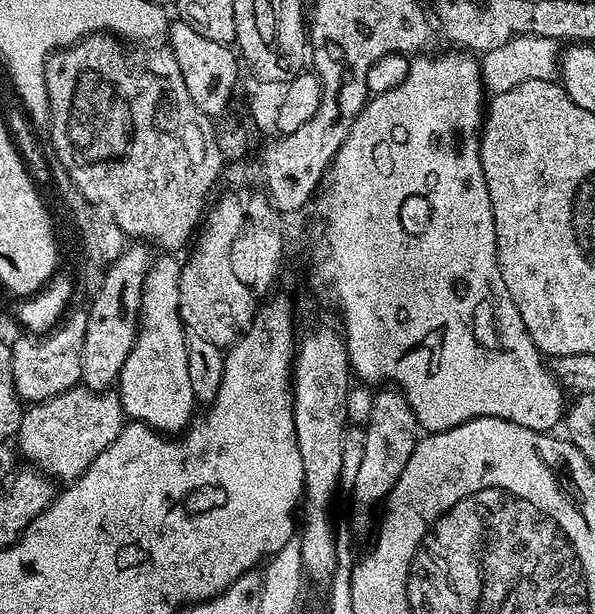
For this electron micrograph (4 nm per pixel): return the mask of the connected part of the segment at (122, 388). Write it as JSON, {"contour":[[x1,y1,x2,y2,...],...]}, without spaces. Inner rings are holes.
{"contour":[[160,254,157,260,155,257,148,265,140,298,136,341,118,377,118,395,125,417,132,422,148,424,164,434,176,434,189,427,194,405,186,327,179,312,182,264,172,256,175,255]]}

